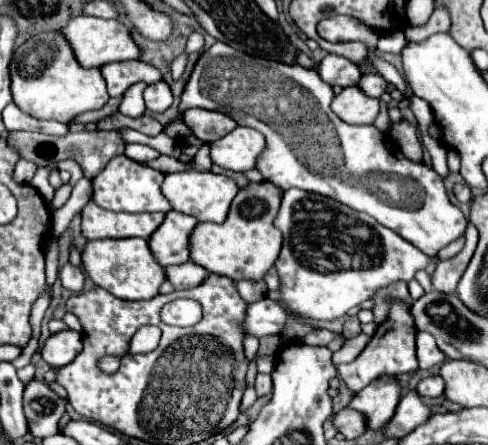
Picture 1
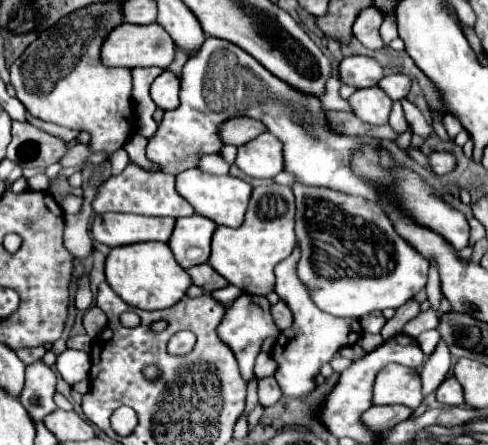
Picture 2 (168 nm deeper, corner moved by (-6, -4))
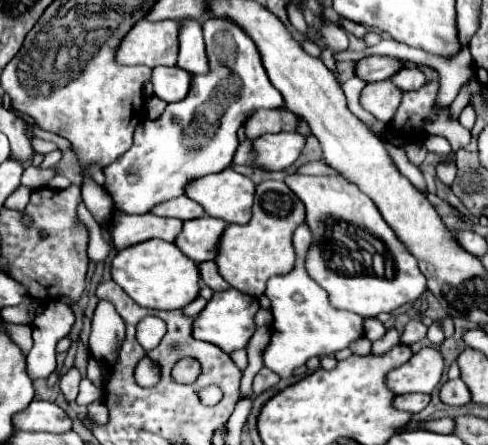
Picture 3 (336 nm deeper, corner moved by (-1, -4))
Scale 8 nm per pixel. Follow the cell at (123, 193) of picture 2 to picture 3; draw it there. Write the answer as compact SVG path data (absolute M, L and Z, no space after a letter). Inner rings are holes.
M188 196L182 198L174 198L170 202L158 204L152 214L156 216L170 216L170 218L180 218L180 220L194 220L194 218L202 218L206 212L202 210L202 206L194 200L190 200Z

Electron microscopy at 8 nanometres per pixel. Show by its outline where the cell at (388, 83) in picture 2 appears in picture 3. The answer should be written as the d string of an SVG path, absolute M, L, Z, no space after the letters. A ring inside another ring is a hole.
M404 68L404 70L400 70L398 74L394 74L392 82L394 82L400 90L404 90L404 92L406 92L406 90L418 90L418 88L424 86L426 76L424 76L424 72L422 72L420 68Z

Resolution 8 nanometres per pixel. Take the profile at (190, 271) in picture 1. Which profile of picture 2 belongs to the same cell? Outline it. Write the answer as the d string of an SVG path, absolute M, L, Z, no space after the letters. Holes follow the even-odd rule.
M199 264L199 266L191 266L191 270L187 270L187 274L191 276L193 284L207 290L207 292L213 292L213 290L219 290L219 288L225 288L227 282L223 276L219 276L209 264Z

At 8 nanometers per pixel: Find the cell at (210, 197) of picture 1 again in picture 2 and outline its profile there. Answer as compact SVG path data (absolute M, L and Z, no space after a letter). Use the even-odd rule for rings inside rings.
M191 168L191 170L185 170L177 176L177 192L183 194L183 198L191 206L195 206L195 214L209 218L215 224L223 224L223 226L231 226L231 228L241 226L251 190L253 190L251 184L243 182L241 178L229 176L229 174L227 176L211 176L211 174L197 170L197 168Z

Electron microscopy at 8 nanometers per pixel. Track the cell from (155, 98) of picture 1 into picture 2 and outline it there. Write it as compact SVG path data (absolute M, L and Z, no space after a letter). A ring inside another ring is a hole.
M165 70L151 84L151 100L161 110L175 110L179 106L179 80L173 72Z

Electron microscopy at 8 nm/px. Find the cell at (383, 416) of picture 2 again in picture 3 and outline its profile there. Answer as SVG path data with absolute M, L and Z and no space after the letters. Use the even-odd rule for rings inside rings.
M402 394L396 396L394 406L398 410L408 410L408 412L420 412L422 408L426 408L430 402L430 394Z

